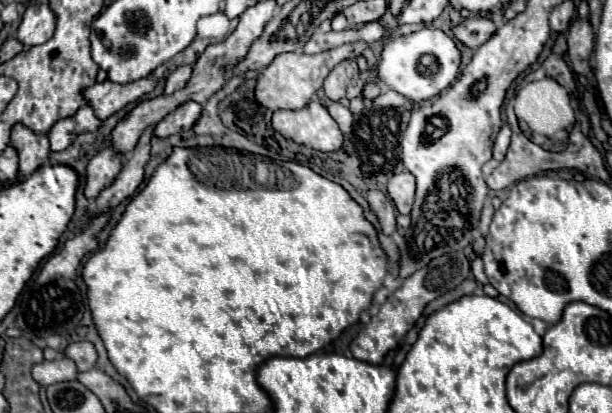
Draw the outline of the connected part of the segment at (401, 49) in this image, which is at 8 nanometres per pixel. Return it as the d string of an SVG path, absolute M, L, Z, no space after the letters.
M424 28L420 32L406 36L404 40L398 38L386 44L378 64L378 76L392 90L400 92L408 100L422 102L440 94L458 76L458 68L460 68L460 50L456 48L454 38L442 30Z

